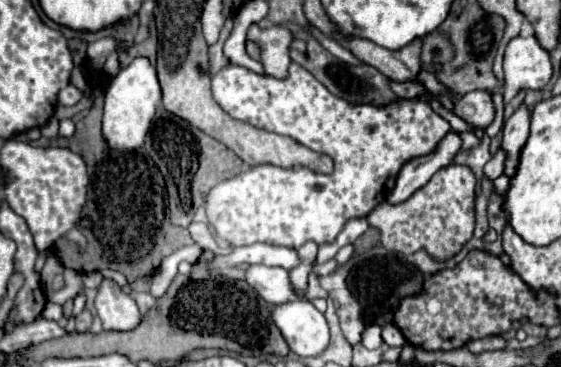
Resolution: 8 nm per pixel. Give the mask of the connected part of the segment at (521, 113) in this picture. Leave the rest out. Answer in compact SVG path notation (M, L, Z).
M520 104L518 110L504 124L502 148L508 152L506 168L504 168L506 176L514 176L514 170L518 164L518 154L528 138L528 128L530 128L530 110L526 108L526 104Z

